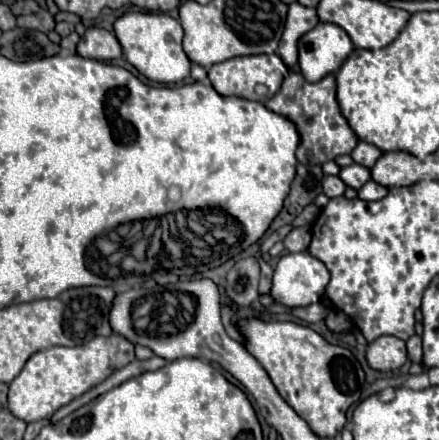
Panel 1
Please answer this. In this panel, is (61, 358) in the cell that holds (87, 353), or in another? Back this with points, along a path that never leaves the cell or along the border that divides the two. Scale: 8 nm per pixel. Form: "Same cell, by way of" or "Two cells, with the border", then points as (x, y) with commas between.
Same cell, by way of (83, 362)

